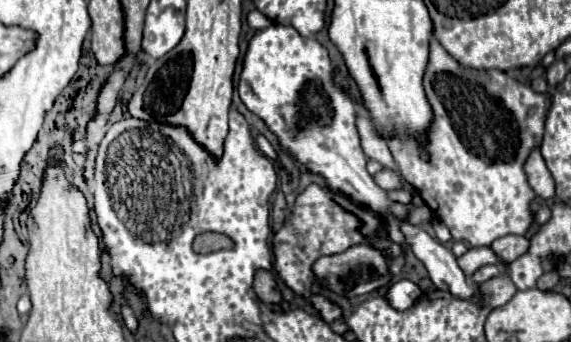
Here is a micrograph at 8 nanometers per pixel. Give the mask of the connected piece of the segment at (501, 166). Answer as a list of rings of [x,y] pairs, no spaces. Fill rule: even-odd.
[[[435,37],[429,39],[429,63],[423,75],[423,89],[433,111],[433,123],[427,131],[425,143],[415,137],[387,137],[389,151],[403,177],[419,191],[433,215],[449,227],[455,241],[465,241],[471,247],[489,247],[503,235],[525,235],[533,223],[529,203],[535,199],[535,193],[527,183],[523,163],[531,149],[543,141],[543,125],[551,107],[551,95],[537,93],[503,71],[477,71],[463,67],[443,51]]]

